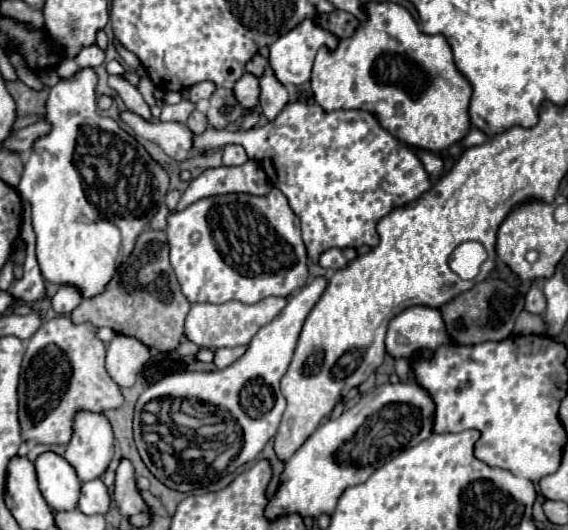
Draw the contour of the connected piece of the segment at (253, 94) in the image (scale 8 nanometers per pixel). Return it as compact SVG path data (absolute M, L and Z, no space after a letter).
M243 73L241 79L235 81L233 85L233 93L237 95L237 101L249 109L249 107L255 107L257 105L257 91L259 91L259 79L251 73Z

